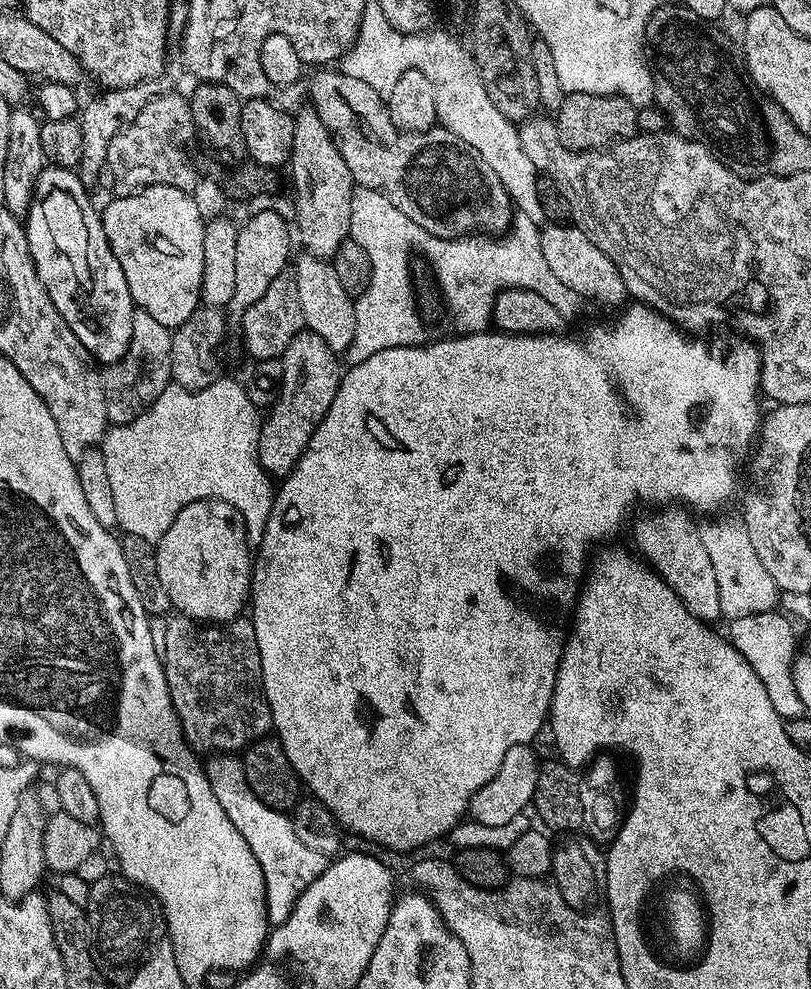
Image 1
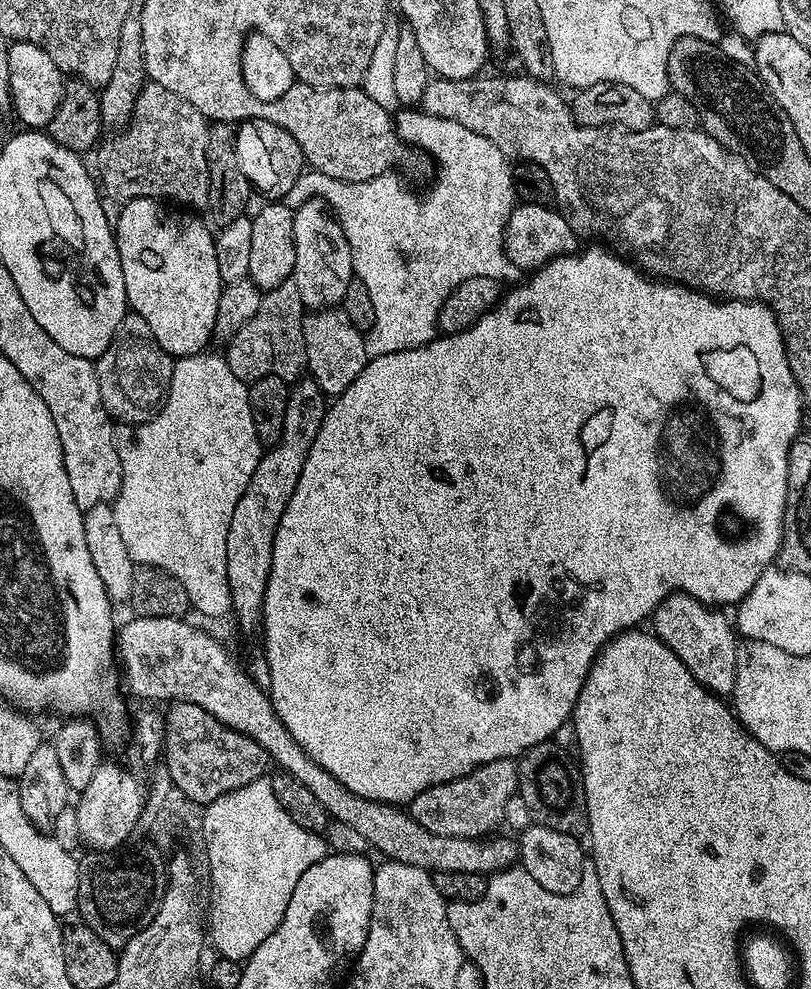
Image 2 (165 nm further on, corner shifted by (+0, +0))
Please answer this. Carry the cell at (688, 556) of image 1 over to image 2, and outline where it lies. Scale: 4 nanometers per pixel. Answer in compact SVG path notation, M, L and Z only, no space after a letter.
M674 592L667 596L656 607L650 617L651 627L655 635L694 674L694 678L703 688L721 698L731 697L736 681L736 645L738 633L733 621L723 616L721 609L716 606L703 604L698 598L688 596L685 592Z

